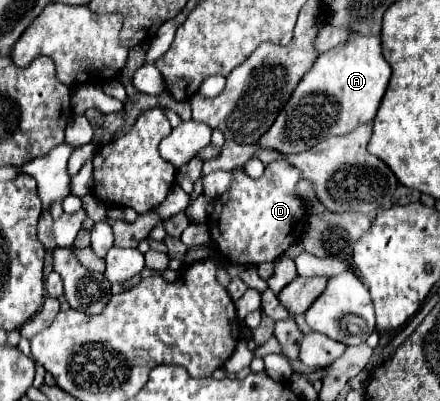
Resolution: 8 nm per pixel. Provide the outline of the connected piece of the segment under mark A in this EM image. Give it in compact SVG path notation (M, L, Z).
M351 33L343 45L337 45L317 57L313 67L291 93L271 129L259 139L257 147L291 155L301 153L331 135L347 135L357 125L373 121L389 77L391 67L381 55L381 39Z

